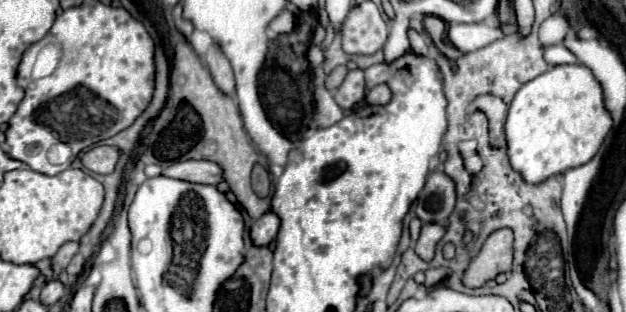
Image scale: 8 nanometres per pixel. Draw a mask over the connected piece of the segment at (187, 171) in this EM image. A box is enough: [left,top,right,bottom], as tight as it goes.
[162,160,224,184]

